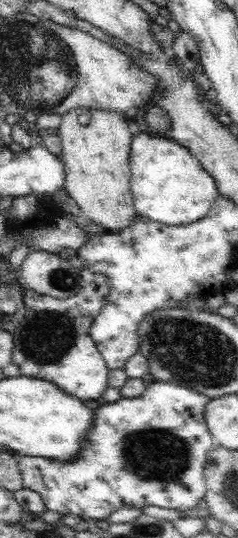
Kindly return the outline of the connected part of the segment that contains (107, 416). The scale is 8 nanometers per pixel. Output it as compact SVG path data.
M154 381L145 385L144 392L137 398L121 398L114 403L104 403L93 412L93 428L89 430L89 440L81 448L81 453L74 458L74 461L51 461L50 458L31 457L28 455L16 455L20 460L22 487L32 490L40 495L44 501L44 512L59 512L60 514L76 514L76 516L91 518L92 522L102 520L122 506L158 506L158 508L170 508L170 510L188 510L201 504L205 498L204 470L207 463L207 453L211 450L211 435L207 431L205 422L205 404L209 402L206 395L198 391L187 389L183 386L176 386L174 383Z

